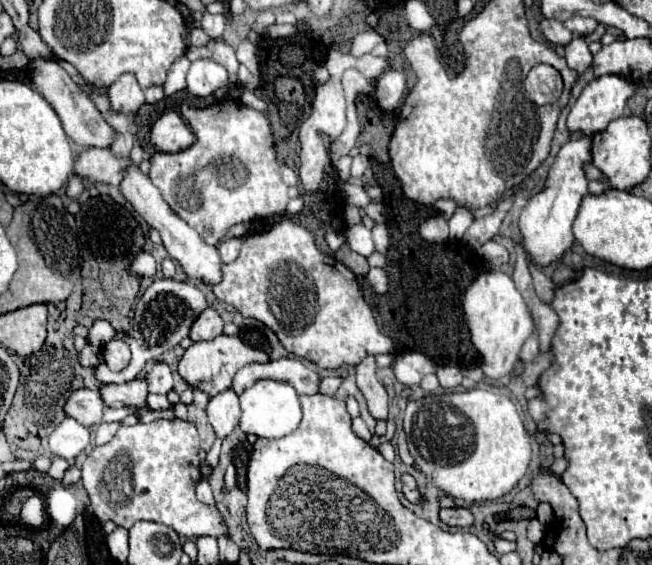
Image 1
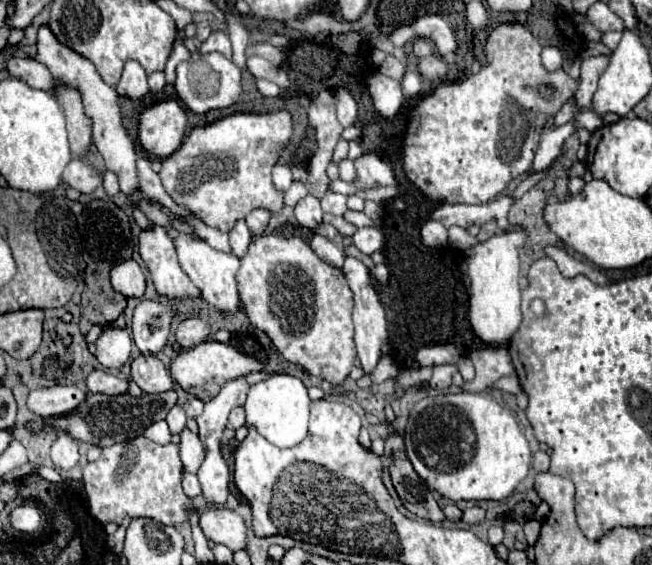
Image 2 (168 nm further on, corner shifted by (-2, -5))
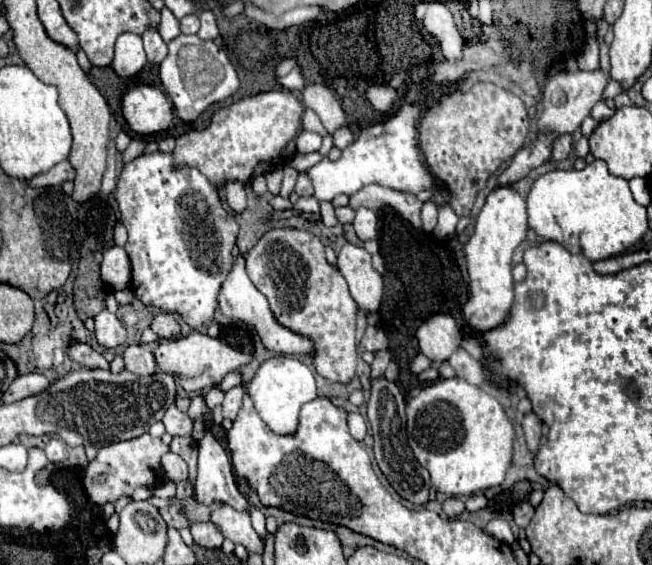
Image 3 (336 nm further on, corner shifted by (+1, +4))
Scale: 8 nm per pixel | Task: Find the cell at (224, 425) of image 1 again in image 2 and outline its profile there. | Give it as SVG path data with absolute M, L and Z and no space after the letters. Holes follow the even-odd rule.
M239 406L239 408L233 408L233 410L231 410L227 428L231 428L231 430L237 430L237 428L241 428L241 426L245 426L245 410Z

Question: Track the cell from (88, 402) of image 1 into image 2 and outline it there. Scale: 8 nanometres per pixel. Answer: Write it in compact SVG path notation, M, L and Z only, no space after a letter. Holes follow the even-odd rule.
M49 386L49 388L35 388L27 396L27 408L41 416L61 416L69 414L87 398L87 392L77 386Z

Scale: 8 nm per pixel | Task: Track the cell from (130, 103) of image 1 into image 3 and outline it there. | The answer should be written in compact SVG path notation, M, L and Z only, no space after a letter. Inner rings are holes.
M122 33L116 41L116 53L112 69L120 77L134 77L146 65L146 55L142 47L142 37L134 33Z

